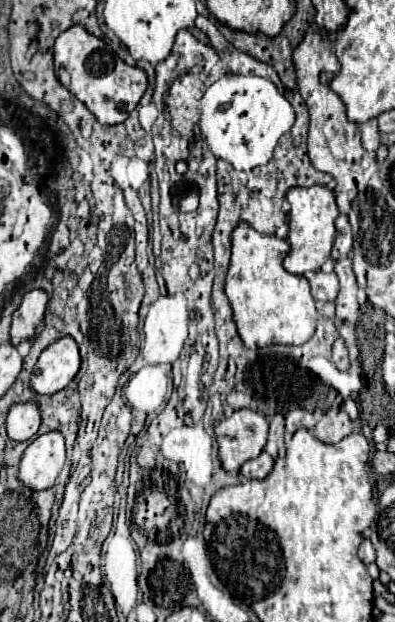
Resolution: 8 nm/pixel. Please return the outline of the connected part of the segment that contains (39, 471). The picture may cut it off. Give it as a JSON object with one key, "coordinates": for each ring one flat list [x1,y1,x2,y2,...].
{"coordinates":[[60,430,36,436,20,460,20,482,32,490,46,490,54,486,64,466,64,456,66,446]]}

